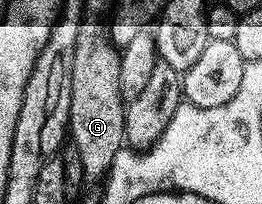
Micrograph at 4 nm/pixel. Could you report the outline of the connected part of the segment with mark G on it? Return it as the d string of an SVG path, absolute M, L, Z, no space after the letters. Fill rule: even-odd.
M94 29L81 31L74 58L70 82L70 114L68 132L70 144L77 148L78 158L84 167L85 181L99 181L112 167L114 158L124 143L124 110L126 98L120 92L120 52L106 42Z

